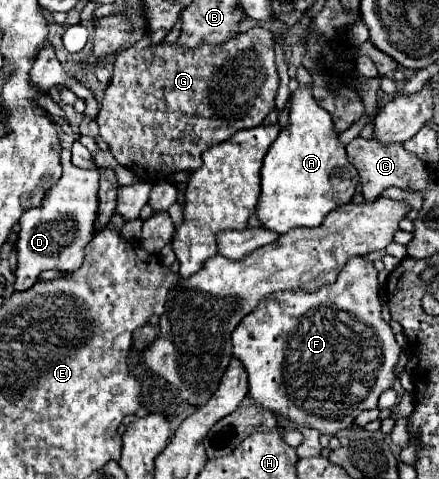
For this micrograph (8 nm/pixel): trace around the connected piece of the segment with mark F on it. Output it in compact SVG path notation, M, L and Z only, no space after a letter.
M363 257L349 259L337 281L317 293L285 291L269 301L265 299L263 305L237 325L231 333L231 343L233 357L237 357L247 371L247 397L253 405L271 411L275 417L283 417L297 427L315 427L321 435L335 435L339 429L351 427L361 411L377 407L379 395L397 379L395 369L401 353L389 323L381 317L377 269Z

